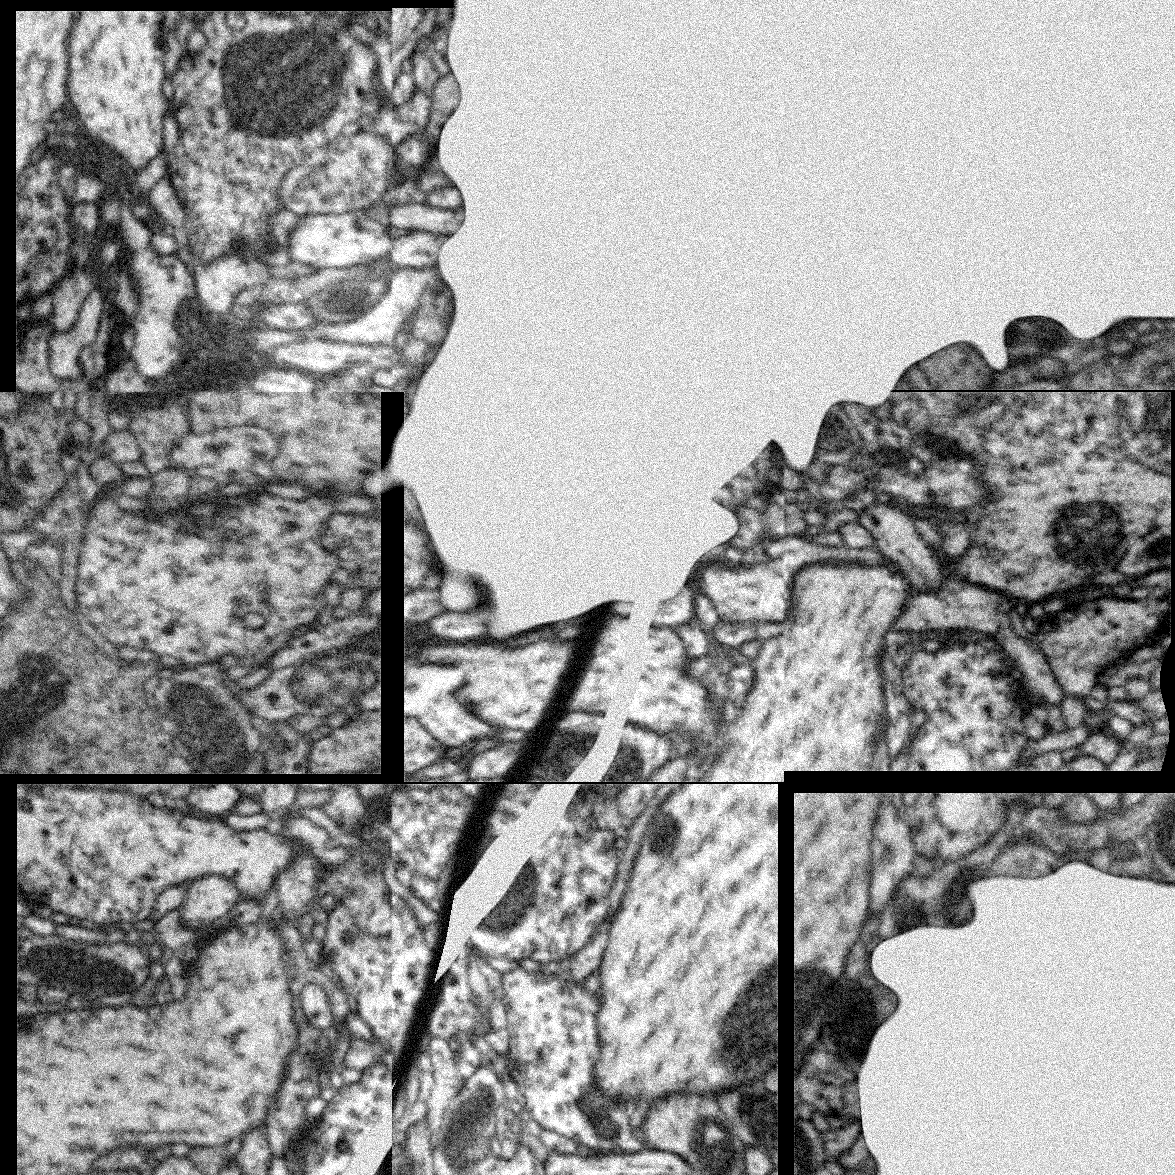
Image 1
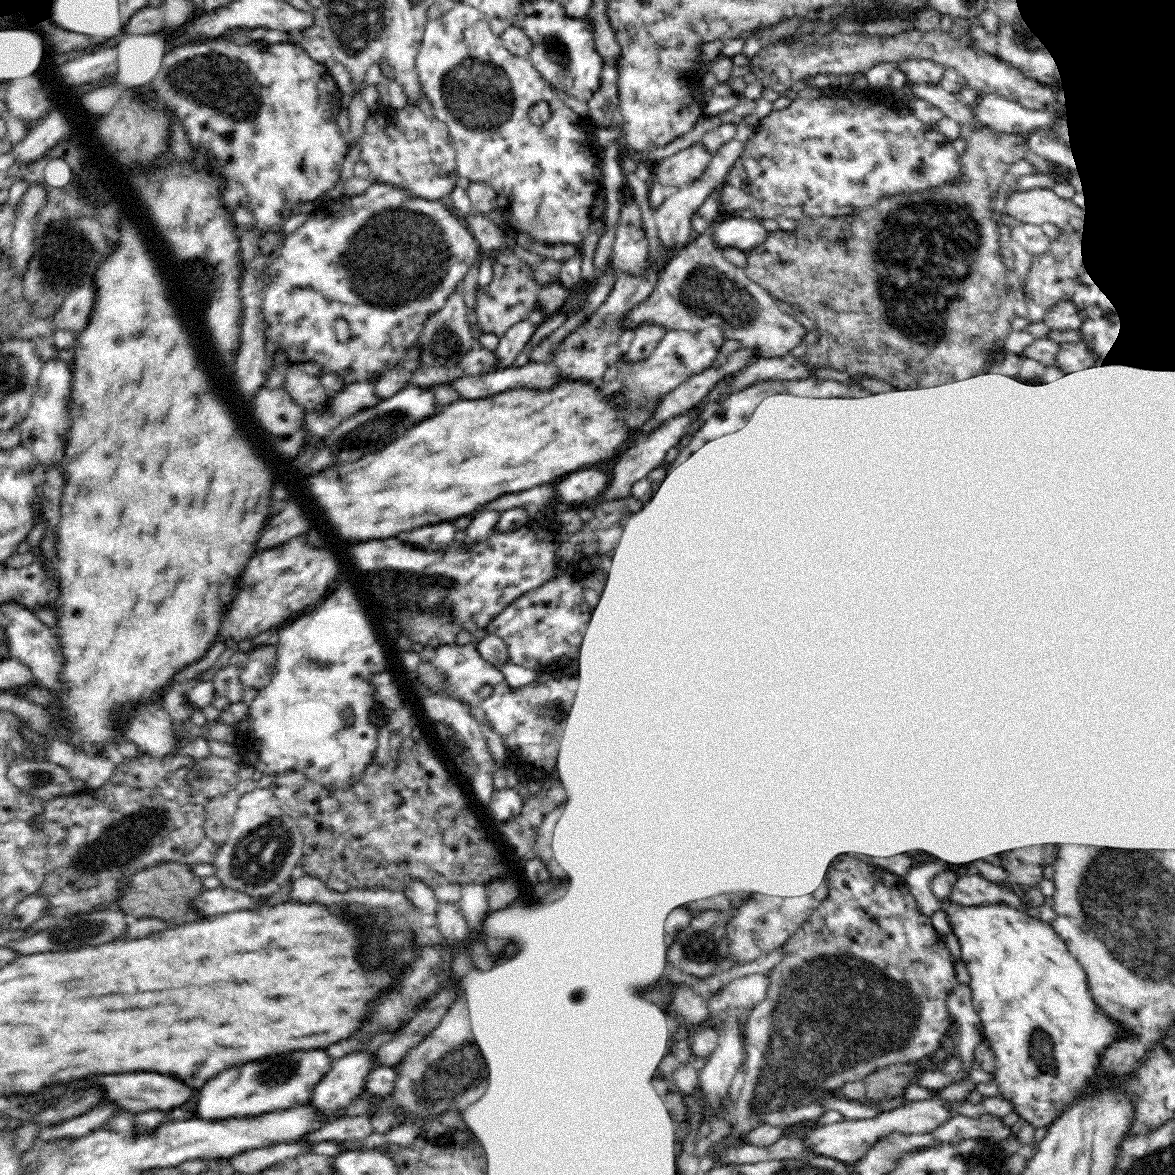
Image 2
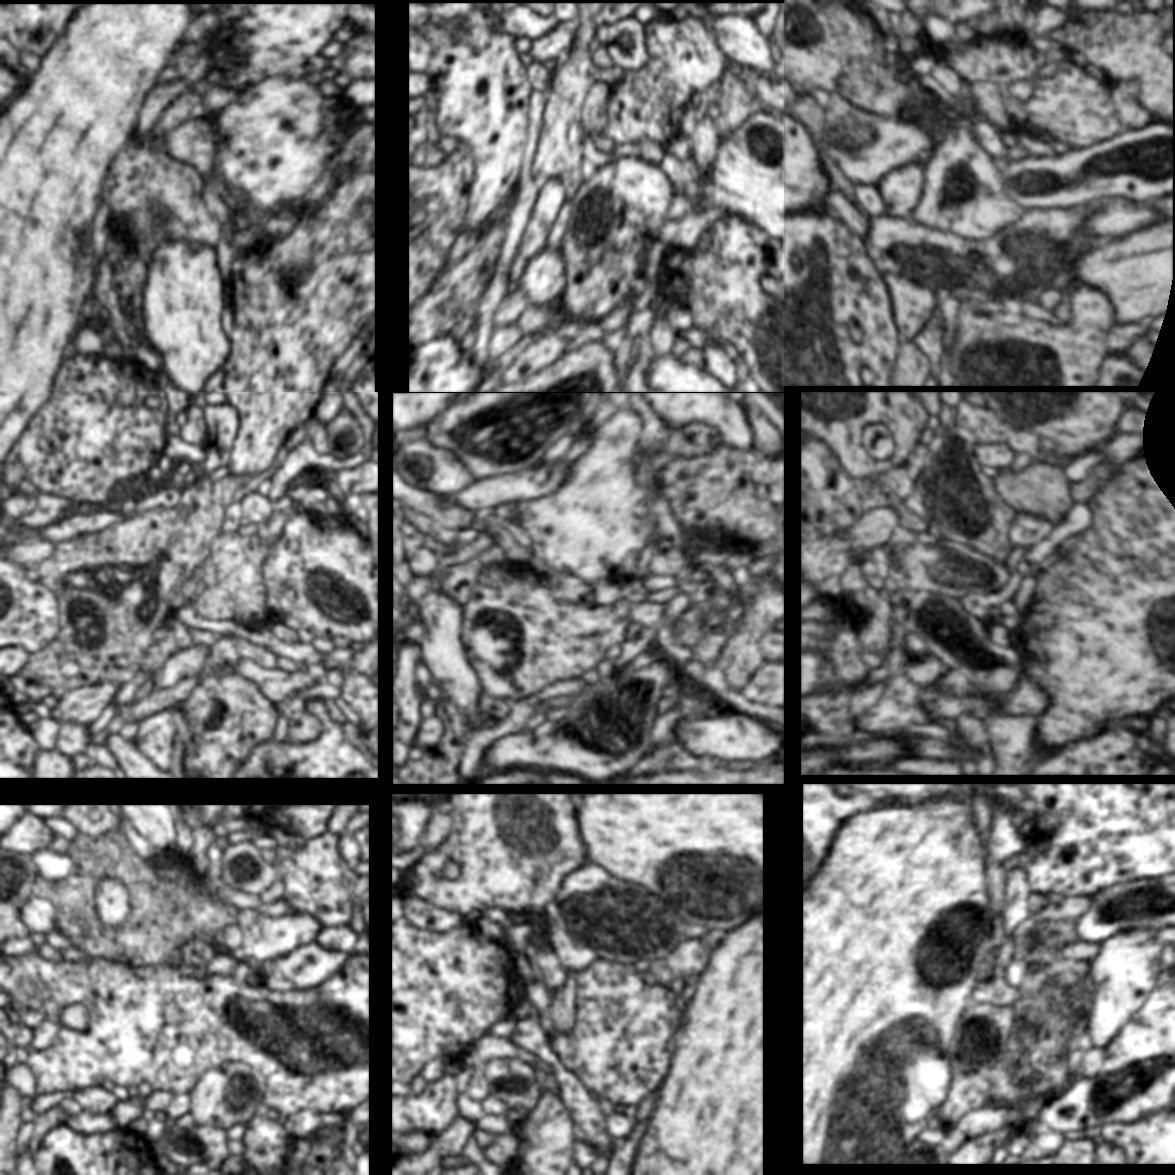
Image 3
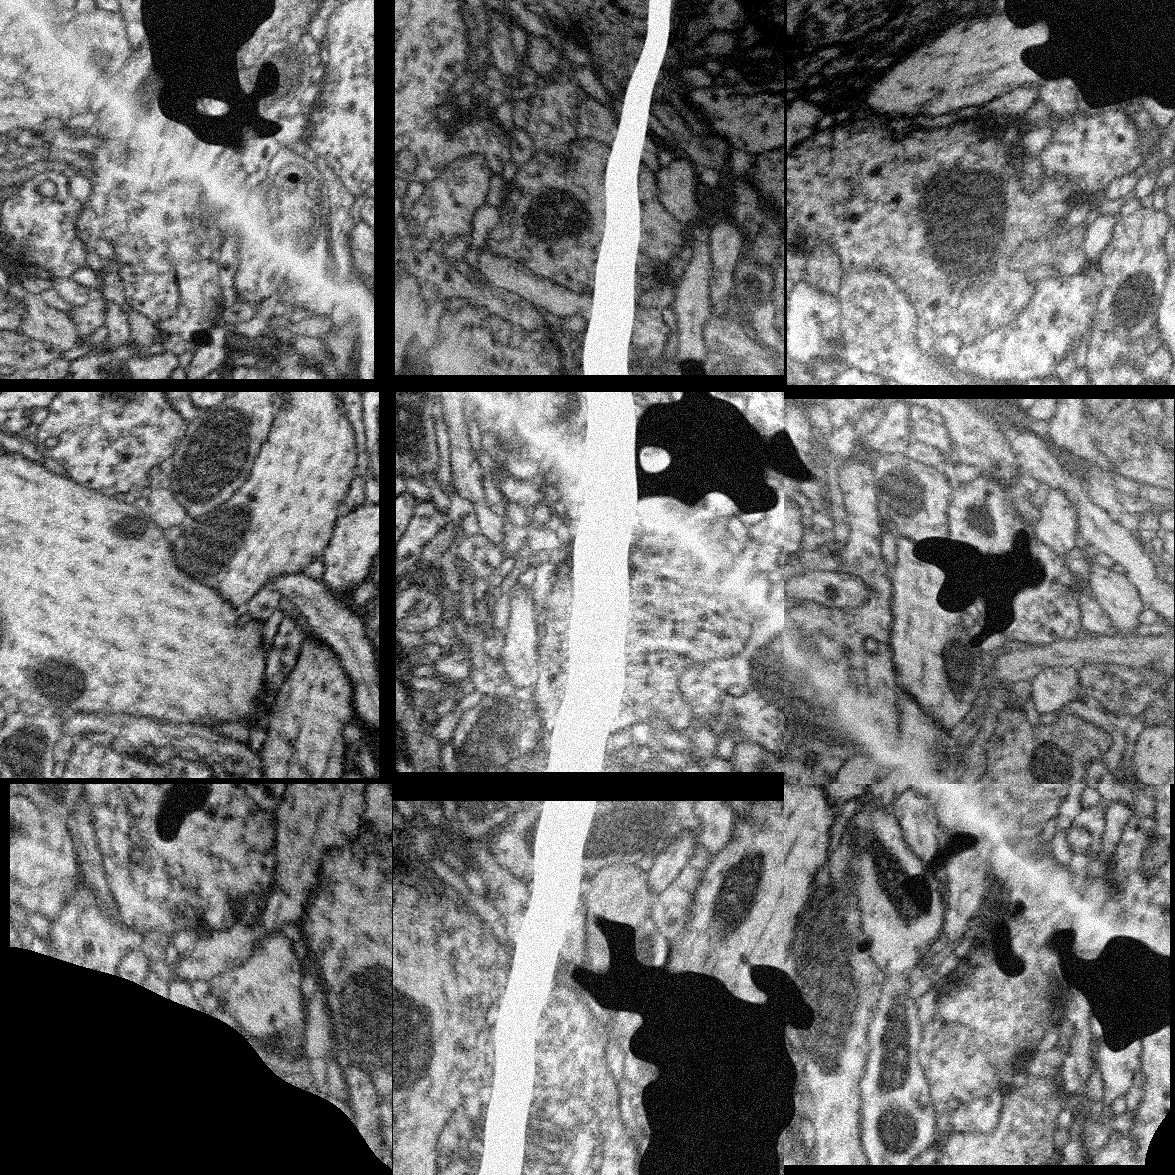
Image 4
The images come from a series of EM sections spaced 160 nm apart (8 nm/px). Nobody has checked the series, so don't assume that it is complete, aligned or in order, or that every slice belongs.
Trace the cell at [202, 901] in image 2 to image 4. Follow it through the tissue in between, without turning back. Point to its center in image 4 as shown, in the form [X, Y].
[664, 869]

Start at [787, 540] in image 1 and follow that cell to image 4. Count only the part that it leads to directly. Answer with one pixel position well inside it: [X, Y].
[304, 749]

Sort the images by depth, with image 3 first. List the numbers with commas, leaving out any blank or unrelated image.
3, 4, 1, 2

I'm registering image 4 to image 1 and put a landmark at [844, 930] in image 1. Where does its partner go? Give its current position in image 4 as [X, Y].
[23, 674]

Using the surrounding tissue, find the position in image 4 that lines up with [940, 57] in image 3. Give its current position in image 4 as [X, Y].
[1030, 924]

